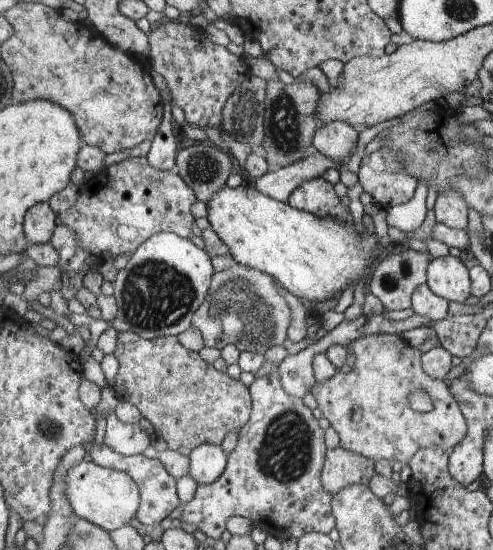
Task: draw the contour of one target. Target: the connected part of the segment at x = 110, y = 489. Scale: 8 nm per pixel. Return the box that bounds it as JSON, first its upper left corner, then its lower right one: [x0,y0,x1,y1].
[65,460,141,532]

